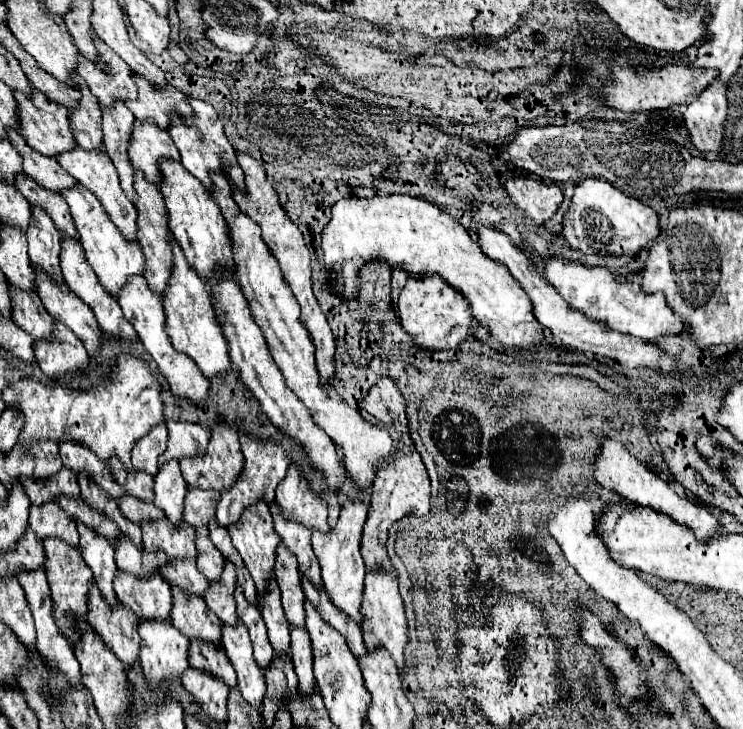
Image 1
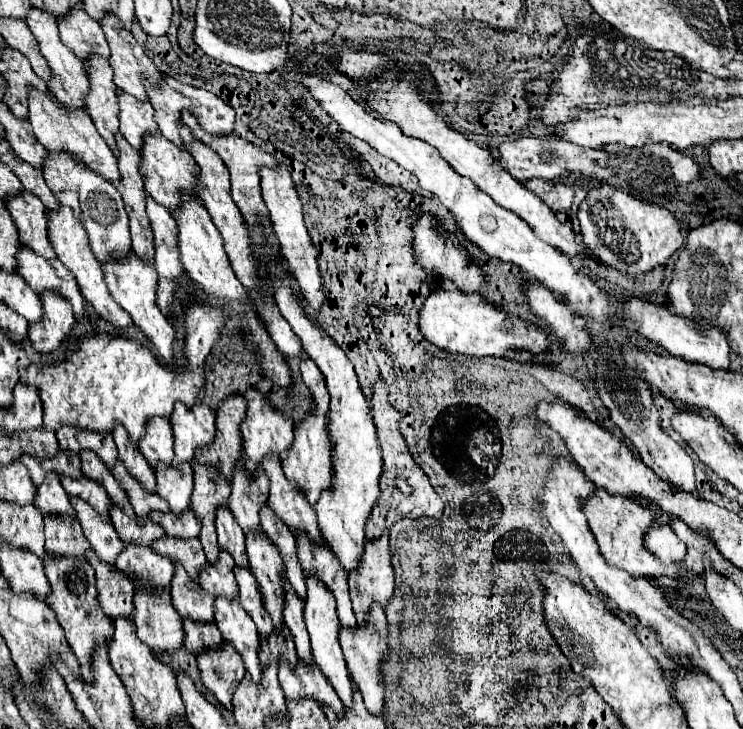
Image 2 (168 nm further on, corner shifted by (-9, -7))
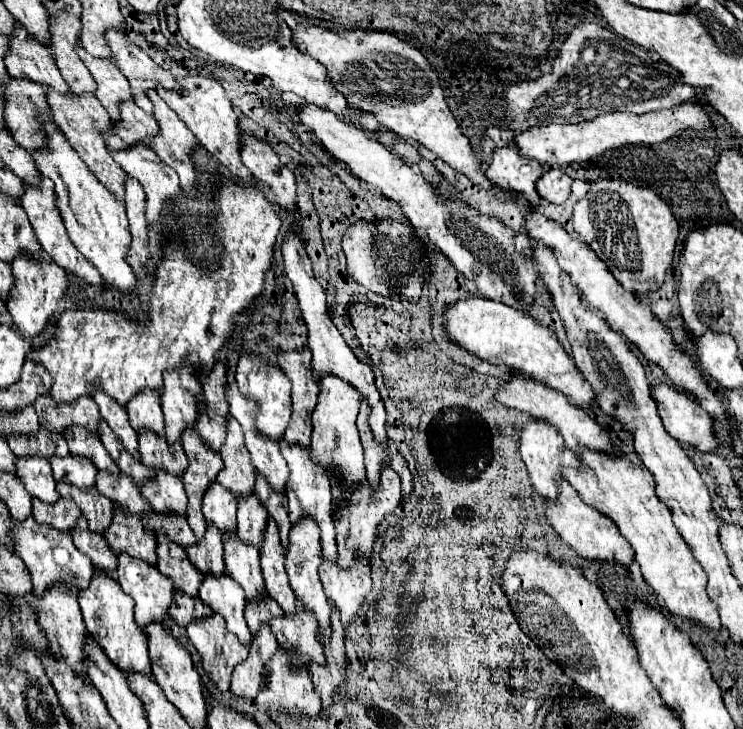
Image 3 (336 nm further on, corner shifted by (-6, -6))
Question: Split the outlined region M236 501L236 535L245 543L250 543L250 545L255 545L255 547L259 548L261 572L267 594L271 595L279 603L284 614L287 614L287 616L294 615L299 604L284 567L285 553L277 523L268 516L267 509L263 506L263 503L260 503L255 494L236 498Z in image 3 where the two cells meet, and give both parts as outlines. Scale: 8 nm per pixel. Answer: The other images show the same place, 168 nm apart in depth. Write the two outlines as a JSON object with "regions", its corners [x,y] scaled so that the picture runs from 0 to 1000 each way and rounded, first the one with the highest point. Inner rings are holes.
{"regions":[[[[343,678],[318,683],[318,734],[330,745],[349,752],[361,712],[359,698]]],[[[361,709],[354,727],[349,756],[351,785],[359,815],[376,827],[382,842],[396,844],[402,829],[382,778],[384,759],[376,726],[369,712],[363,709]]]]}

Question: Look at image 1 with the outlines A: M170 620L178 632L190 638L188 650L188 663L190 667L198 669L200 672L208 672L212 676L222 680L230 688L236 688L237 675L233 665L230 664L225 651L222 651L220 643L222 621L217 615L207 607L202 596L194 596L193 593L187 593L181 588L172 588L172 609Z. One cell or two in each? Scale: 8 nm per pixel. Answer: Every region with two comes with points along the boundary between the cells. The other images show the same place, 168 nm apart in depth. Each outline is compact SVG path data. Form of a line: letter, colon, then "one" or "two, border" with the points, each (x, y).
A: two, border (191, 639), (203, 639), (221, 648)

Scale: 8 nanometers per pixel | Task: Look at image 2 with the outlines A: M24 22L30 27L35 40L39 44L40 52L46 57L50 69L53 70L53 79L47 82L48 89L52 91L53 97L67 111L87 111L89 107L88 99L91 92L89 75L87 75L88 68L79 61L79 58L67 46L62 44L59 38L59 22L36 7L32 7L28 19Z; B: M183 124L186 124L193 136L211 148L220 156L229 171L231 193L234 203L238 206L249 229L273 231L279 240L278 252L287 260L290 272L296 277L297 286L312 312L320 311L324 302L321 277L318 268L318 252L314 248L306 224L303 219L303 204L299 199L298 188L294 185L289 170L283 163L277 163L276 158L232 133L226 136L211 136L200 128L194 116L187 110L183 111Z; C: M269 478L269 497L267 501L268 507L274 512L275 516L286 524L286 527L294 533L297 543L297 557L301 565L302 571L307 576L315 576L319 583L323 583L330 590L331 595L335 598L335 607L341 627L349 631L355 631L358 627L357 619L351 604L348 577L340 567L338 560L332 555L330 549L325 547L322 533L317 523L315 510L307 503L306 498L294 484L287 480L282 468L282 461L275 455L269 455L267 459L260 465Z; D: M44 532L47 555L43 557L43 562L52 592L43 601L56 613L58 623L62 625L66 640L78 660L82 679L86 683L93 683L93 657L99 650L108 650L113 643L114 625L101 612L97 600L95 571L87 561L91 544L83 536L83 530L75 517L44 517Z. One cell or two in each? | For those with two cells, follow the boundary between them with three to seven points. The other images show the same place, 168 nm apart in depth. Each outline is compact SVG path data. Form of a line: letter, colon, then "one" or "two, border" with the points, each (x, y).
A: one
B: two, border (278, 164), (273, 168), (264, 167), (259, 174), (260, 193), (267, 207), (272, 229)
C: two, border (295, 535), (300, 533), (314, 546), (324, 546)
D: two, border (46, 555), (51, 558), (71, 557), (86, 561)

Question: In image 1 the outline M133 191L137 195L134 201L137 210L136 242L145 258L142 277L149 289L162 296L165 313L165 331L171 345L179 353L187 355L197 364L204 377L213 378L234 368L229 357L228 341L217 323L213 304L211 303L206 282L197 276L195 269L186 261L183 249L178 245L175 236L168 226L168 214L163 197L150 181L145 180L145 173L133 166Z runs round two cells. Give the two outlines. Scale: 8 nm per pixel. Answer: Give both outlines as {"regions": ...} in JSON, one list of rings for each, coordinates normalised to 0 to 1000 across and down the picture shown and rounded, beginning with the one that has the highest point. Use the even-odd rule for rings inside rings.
{"regions":[[[[179,228],[179,236],[179,262],[184,267],[180,276],[180,283],[184,288],[182,328],[195,354],[195,368],[191,380],[195,381],[197,390],[199,390],[203,399],[211,402],[211,406],[221,406],[222,396],[226,395],[226,383],[231,376],[233,361],[231,337],[226,332],[226,320],[229,320],[226,294],[213,254],[197,248],[195,237],[191,237],[186,229]]],[[[231,318],[226,320],[226,332],[231,337],[231,376],[226,383],[218,414],[222,429],[222,454],[230,473],[241,484],[252,487],[265,499],[275,517],[287,519],[315,505],[308,490],[307,468],[292,443],[277,387],[265,379],[262,369],[250,358],[246,342],[240,336]]]]}

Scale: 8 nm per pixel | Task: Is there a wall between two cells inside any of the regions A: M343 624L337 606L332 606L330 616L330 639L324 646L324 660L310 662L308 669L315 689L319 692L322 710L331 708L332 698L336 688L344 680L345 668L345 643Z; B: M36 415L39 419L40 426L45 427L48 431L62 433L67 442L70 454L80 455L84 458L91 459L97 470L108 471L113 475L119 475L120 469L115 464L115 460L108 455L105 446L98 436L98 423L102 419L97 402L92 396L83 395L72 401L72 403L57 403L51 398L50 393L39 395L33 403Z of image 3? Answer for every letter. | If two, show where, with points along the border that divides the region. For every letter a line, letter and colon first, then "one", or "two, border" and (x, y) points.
A: one
B: two, border (61, 432), (70, 424), (75, 423), (97, 434)

